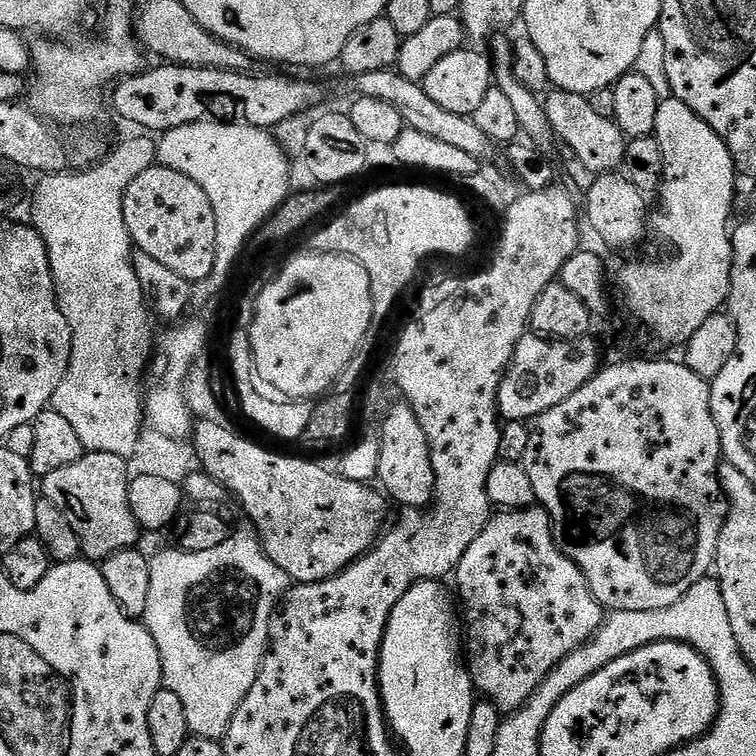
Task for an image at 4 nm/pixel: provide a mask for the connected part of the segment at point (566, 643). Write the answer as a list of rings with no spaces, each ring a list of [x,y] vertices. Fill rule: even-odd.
[[[529,506],[519,510],[504,510],[493,515],[488,524],[474,538],[474,542],[470,542],[470,550],[466,550],[466,554],[462,554],[460,565],[457,566],[454,573],[455,580],[457,586],[460,587],[460,596],[464,599],[462,616],[466,621],[466,663],[468,673],[472,675],[475,691],[495,702],[500,707],[501,713],[504,714],[511,714],[517,708],[521,708],[535,694],[538,686],[542,686],[542,682],[552,673],[552,670],[560,665],[562,658],[566,658],[578,646],[586,643],[600,629],[600,625],[606,619],[606,609],[603,604],[598,603],[594,598],[594,594],[584,577],[584,571],[569,556],[563,556],[560,553],[560,548],[552,537],[552,523],[548,513],[539,506]]]

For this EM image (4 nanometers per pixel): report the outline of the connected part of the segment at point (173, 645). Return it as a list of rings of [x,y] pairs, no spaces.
[[[232,534],[210,550],[160,552],[150,560],[150,599],[142,623],[158,646],[163,687],[182,698],[188,731],[203,740],[223,741],[238,706],[242,706],[242,698],[250,694],[268,650],[270,621],[278,601],[290,587],[286,570],[274,566],[259,543],[249,536]]]

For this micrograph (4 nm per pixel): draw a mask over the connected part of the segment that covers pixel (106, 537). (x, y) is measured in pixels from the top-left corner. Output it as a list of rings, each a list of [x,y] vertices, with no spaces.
[[[85,452],[78,462],[62,466],[62,470],[54,470],[54,474],[42,478],[43,495],[66,509],[68,525],[78,538],[81,553],[93,562],[103,562],[110,554],[133,547],[142,536],[128,502],[128,464],[129,461],[118,454]]]

